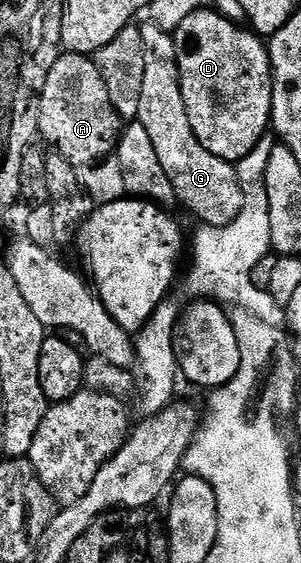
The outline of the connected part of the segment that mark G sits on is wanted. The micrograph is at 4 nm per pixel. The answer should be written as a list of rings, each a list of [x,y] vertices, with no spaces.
[[[154,24],[147,25],[140,26],[146,68],[144,69],[144,79],[142,80],[142,88],[140,89],[140,117],[138,121],[144,125],[146,132],[150,132],[150,140],[154,140],[154,152],[158,152],[158,160],[162,160],[162,168],[166,168],[166,176],[170,176],[170,184],[174,188],[179,205],[184,205],[194,217],[201,218],[198,220],[205,226],[228,226],[235,223],[239,214],[243,214],[243,194],[242,188],[239,186],[239,178],[236,175],[236,166],[233,163],[222,160],[218,156],[214,156],[210,152],[206,152],[206,148],[202,148],[202,144],[198,144],[198,136],[194,136],[194,128],[190,128],[190,120],[186,116],[186,104],[182,100],[182,92],[180,91],[180,73],[178,72],[178,64],[176,63],[176,39],[167,30],[158,28]]]

